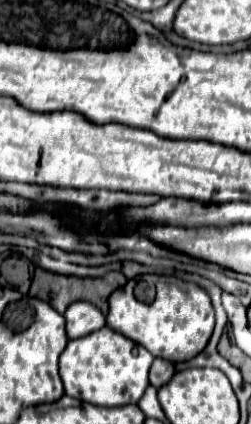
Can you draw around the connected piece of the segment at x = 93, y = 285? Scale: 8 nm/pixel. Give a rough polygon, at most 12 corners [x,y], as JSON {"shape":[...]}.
{"shape":[[34,271],[30,295],[58,313],[88,301],[108,313],[108,297],[126,283],[120,271],[72,277]]}

